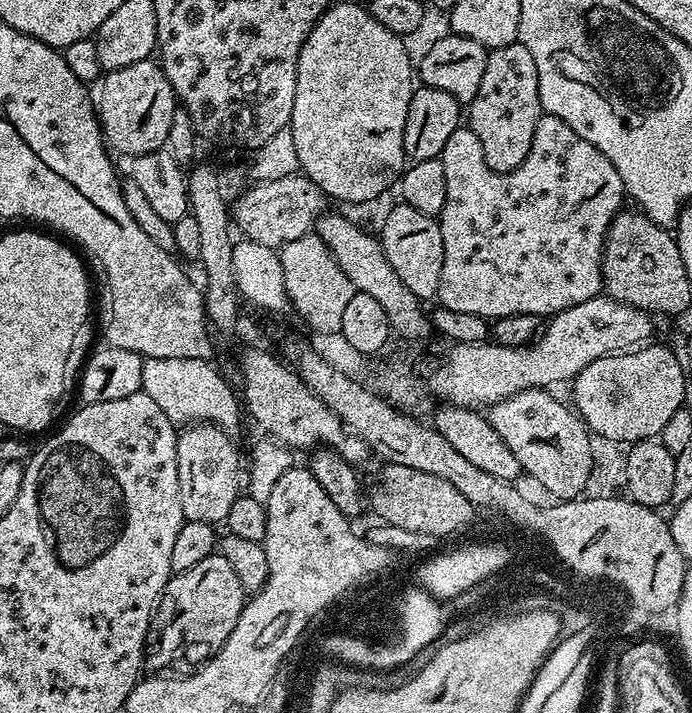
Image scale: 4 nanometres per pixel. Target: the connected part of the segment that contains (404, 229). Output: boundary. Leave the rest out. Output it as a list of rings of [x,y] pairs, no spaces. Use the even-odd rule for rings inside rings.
[[[396,202],[396,205],[385,214],[384,221],[380,224],[378,239],[386,254],[386,262],[394,266],[394,274],[402,278],[402,283],[407,288],[414,290],[414,294],[420,301],[428,302],[428,299],[438,297],[438,282],[442,278],[442,230],[437,217],[421,214],[420,211],[414,210],[414,206]]]

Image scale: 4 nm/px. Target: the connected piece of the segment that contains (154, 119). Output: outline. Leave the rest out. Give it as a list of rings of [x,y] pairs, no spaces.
[[[155,59],[133,62],[122,70],[107,73],[99,81],[98,119],[100,131],[113,153],[121,152],[125,158],[159,152],[168,143],[170,126],[178,101],[163,68]]]

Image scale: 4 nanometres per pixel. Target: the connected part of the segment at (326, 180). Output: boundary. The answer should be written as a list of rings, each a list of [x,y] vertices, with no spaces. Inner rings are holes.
[[[333,3],[318,18],[314,30],[306,38],[306,42],[300,51],[298,66],[296,67],[296,93],[294,94],[294,110],[292,122],[295,149],[298,150],[299,171],[311,178],[325,194],[325,197],[336,200],[345,200],[348,204],[364,204],[367,200],[376,200],[388,187],[395,185],[400,179],[401,172],[406,167],[404,154],[404,127],[406,126],[406,114],[410,110],[410,98],[414,91],[414,60],[408,57],[408,48],[401,37],[395,36],[382,22],[378,22],[367,7],[361,4],[336,4]]]

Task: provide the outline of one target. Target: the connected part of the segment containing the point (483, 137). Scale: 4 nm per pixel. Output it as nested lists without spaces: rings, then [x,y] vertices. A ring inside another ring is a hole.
[[[519,42],[491,49],[478,94],[474,94],[471,104],[467,105],[466,124],[474,134],[478,134],[486,166],[490,166],[492,172],[512,172],[526,162],[541,115],[538,66],[534,66],[530,50]]]

